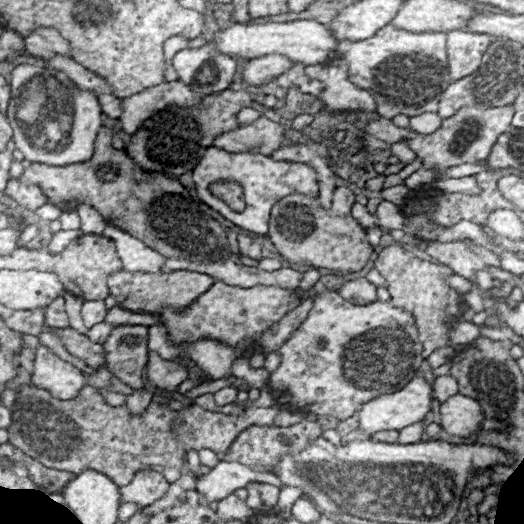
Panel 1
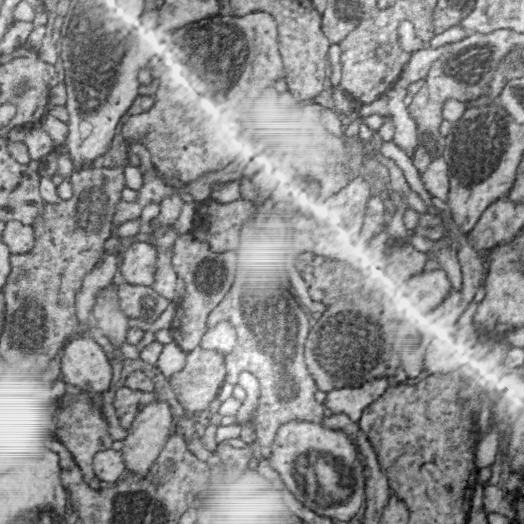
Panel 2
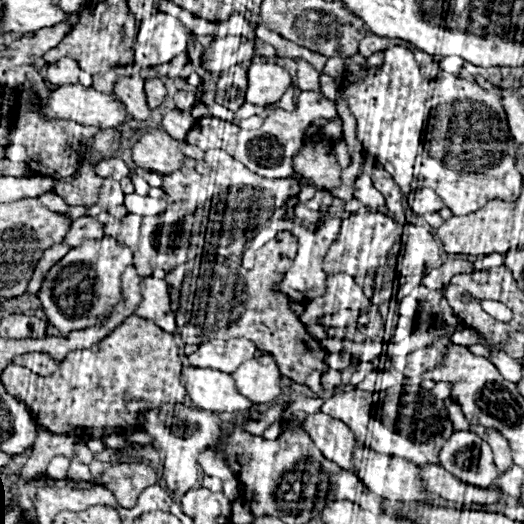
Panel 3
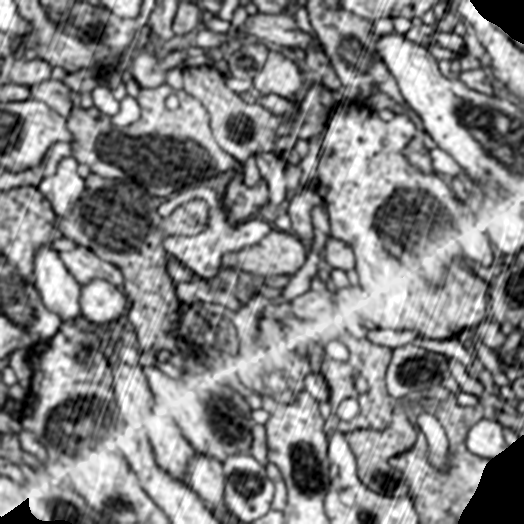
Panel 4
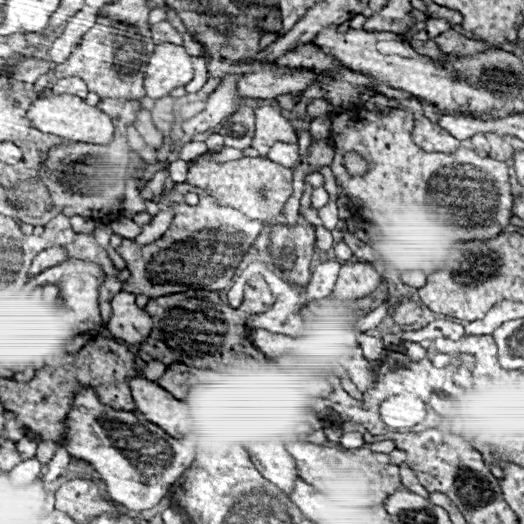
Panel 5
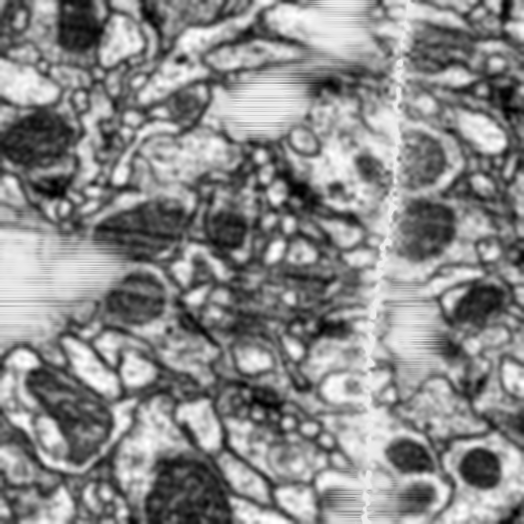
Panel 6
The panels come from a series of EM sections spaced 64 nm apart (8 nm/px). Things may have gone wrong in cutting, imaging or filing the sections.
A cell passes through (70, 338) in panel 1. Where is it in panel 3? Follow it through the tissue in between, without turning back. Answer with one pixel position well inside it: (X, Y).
(227, 51)

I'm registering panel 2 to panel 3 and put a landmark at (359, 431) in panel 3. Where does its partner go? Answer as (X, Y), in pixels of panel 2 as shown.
(486, 203)

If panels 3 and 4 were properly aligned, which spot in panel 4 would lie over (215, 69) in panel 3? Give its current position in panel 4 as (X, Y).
(245, 33)

